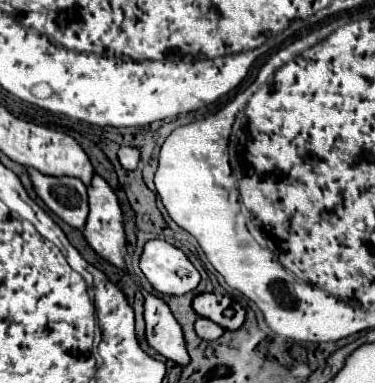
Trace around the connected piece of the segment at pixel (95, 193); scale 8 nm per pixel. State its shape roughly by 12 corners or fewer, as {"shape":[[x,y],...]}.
{"shape":[[99,175],[87,191],[83,235],[101,257],[125,269],[117,195]]}

